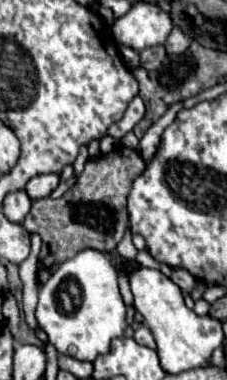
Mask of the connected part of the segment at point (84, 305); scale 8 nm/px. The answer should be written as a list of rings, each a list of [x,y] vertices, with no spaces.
[[[82,250],[68,262],[62,262],[52,278],[40,288],[36,310],[38,324],[46,330],[50,344],[60,354],[76,360],[94,362],[110,350],[110,342],[122,336],[126,324],[126,306],[118,290],[118,272],[98,250]]]

